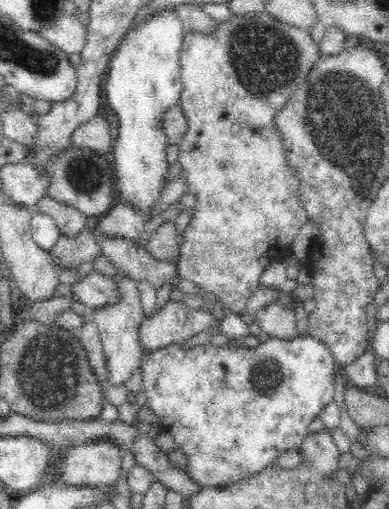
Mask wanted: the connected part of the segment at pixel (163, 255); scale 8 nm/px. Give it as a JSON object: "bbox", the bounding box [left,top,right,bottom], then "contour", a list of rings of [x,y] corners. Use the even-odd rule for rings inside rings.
{"bbox":[145,222,181,263],"contour":[[[170,222],[162,224],[148,240],[145,250],[154,260],[177,263],[180,242],[177,234],[181,226]]]}

